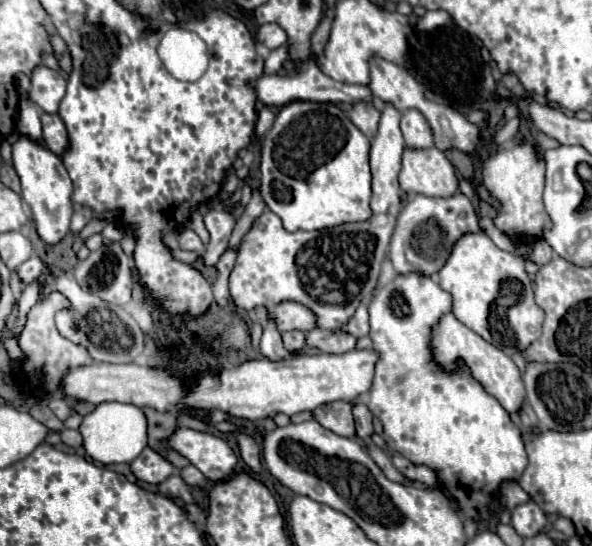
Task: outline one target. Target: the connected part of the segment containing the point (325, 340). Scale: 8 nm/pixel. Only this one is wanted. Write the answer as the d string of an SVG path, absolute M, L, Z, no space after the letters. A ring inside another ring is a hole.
M315 327L315 331L311 331L307 335L307 347L317 347L323 353L347 353L351 349L355 349L357 339L343 331L343 329L321 329Z

